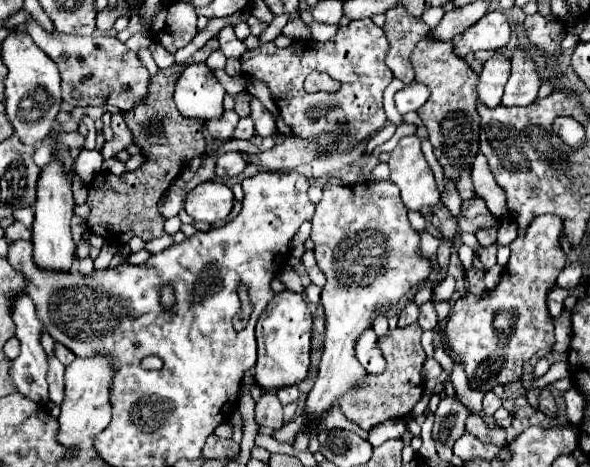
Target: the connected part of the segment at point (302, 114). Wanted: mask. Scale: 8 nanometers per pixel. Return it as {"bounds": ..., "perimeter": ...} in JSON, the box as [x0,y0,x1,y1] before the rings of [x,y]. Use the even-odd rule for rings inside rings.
{"bounds":[240,18,394,146],"perimeter":[[[364,18],[340,26],[330,42],[298,40],[288,48],[276,48],[272,42],[268,42],[256,50],[248,50],[240,62],[244,72],[254,74],[268,84],[284,122],[292,128],[294,134],[312,138],[316,132],[332,128],[332,124],[352,124],[352,128],[356,128],[356,140],[352,140],[354,146],[356,142],[386,126],[382,92],[394,78],[392,70],[384,64],[386,52],[388,40],[382,28],[376,26],[370,18]],[[314,70],[330,74],[342,82],[342,88],[336,94],[328,94],[328,100],[320,100],[320,92],[304,92],[304,78]]]}

